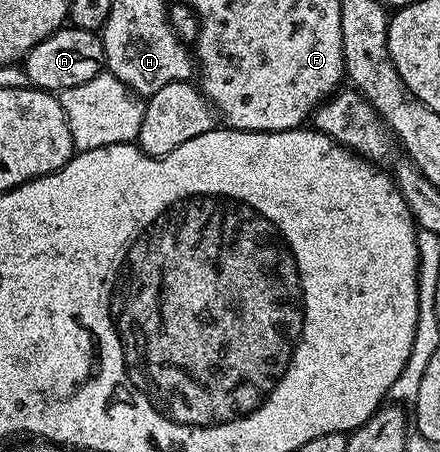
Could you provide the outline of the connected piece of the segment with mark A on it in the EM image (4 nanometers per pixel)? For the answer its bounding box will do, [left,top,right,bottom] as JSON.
[23,26,105,94]

